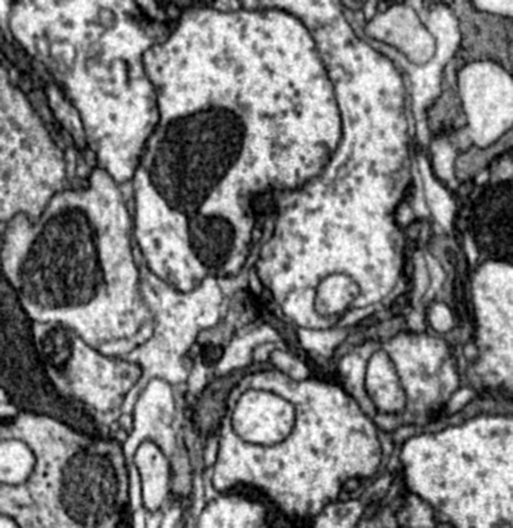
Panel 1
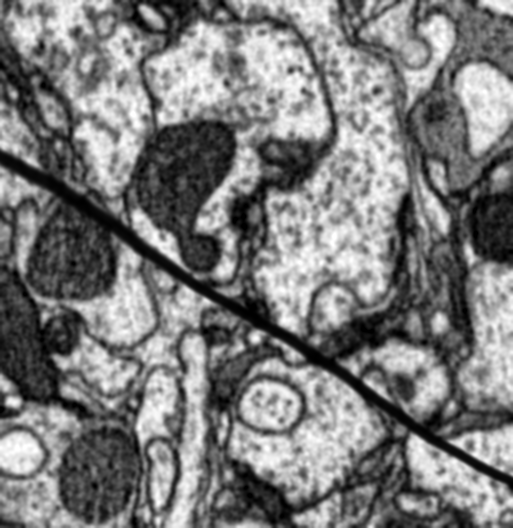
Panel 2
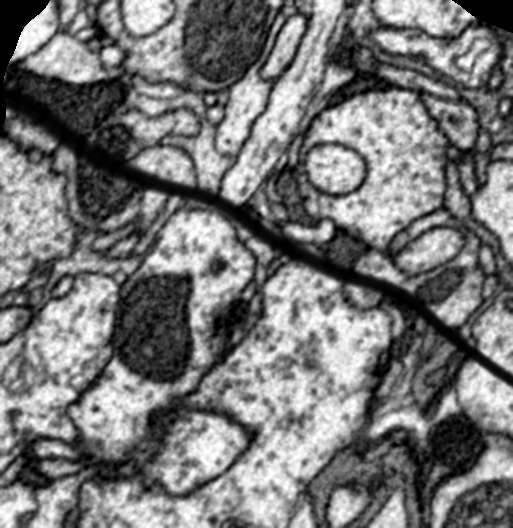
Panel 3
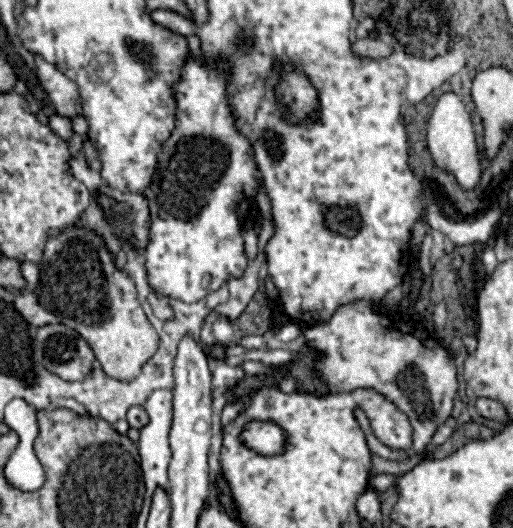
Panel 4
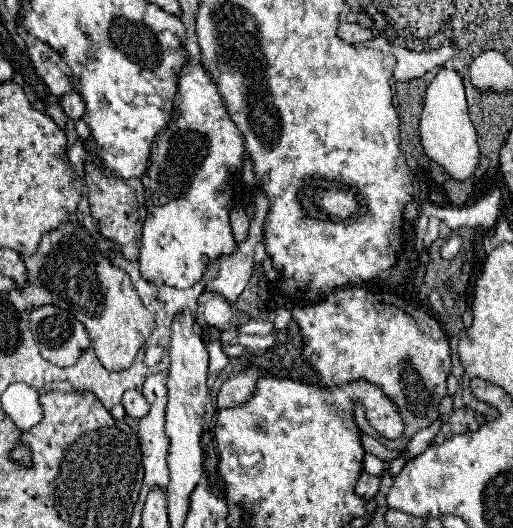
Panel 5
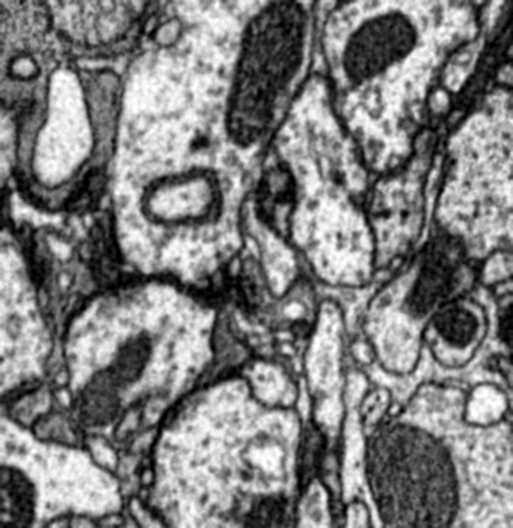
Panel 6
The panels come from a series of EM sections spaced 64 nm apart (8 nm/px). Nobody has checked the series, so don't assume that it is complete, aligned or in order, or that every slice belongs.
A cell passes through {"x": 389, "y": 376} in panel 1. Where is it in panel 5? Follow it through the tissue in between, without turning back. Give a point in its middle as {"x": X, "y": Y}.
{"x": 290, "y": 461}

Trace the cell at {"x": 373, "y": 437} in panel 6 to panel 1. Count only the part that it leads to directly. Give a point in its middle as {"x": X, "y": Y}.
{"x": 72, "y": 505}

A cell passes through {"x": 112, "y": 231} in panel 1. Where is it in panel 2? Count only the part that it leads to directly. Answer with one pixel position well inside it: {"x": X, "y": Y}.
{"x": 87, "y": 250}

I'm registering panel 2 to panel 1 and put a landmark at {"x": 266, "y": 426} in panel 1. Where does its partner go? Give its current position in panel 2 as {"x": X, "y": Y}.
{"x": 274, "y": 412}

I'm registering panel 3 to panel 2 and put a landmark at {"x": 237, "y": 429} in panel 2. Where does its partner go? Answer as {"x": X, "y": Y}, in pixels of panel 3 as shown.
{"x": 320, "y": 133}

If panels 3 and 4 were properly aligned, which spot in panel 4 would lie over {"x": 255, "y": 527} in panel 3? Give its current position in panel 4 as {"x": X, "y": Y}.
{"x": 383, "y": 62}

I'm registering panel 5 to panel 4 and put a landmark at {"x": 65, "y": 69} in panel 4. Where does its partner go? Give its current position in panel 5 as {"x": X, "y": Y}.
{"x": 58, "y": 56}

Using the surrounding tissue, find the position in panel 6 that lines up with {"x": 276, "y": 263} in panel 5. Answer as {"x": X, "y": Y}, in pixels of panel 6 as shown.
{"x": 236, "y": 263}

